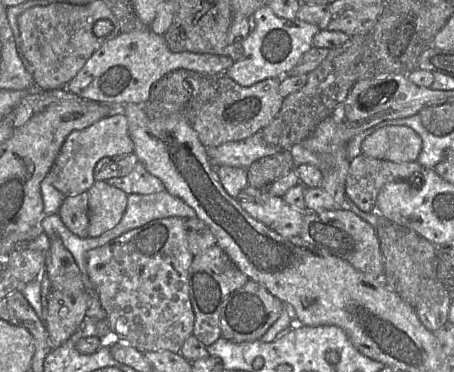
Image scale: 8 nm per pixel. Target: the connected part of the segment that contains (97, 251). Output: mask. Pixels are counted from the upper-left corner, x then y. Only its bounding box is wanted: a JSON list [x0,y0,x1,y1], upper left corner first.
[87,217,195,353]

